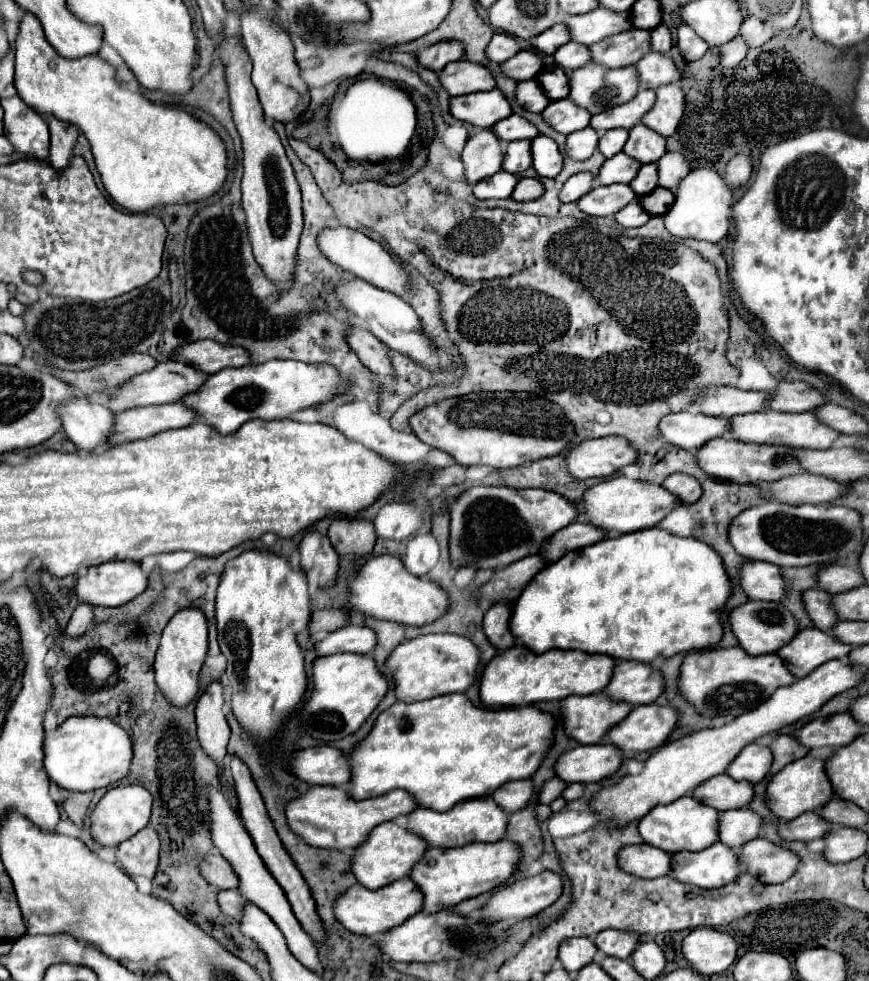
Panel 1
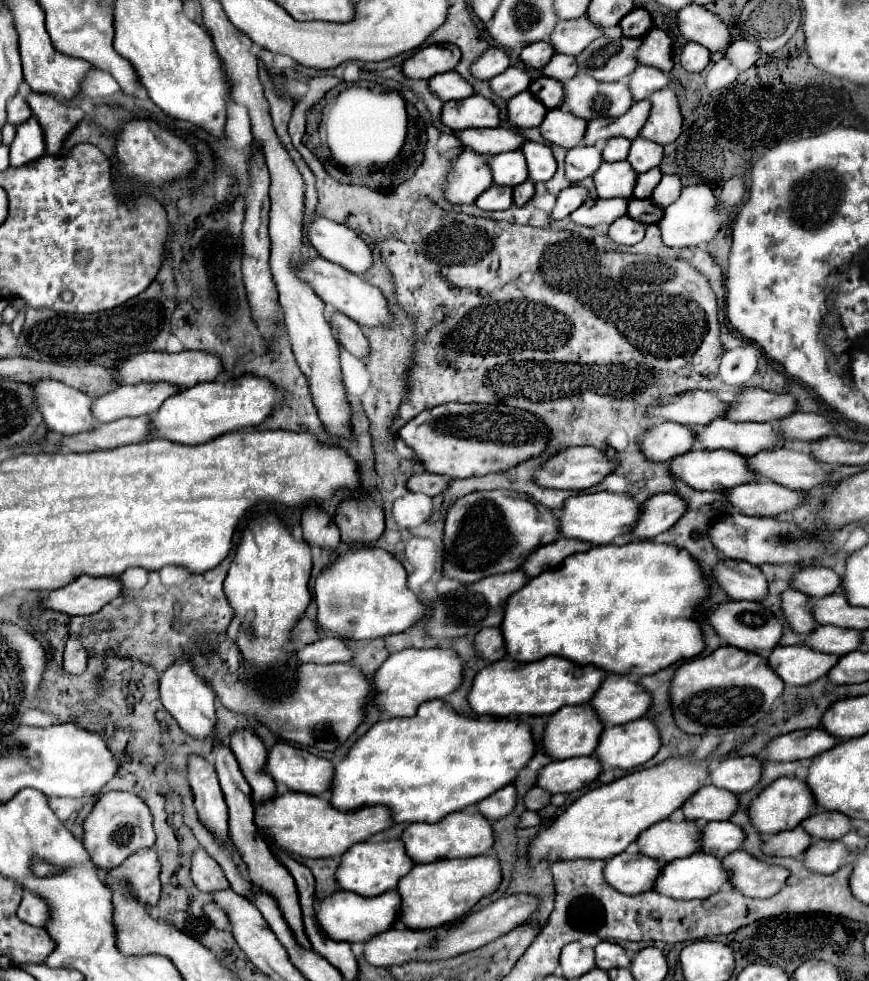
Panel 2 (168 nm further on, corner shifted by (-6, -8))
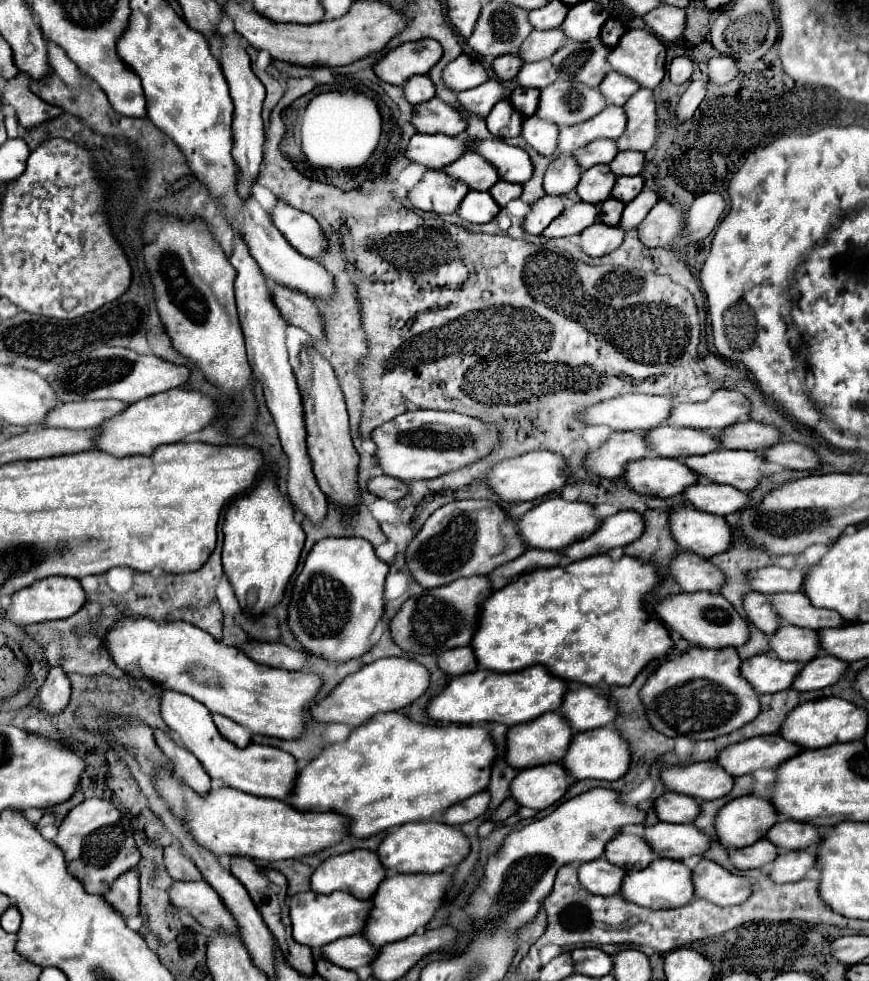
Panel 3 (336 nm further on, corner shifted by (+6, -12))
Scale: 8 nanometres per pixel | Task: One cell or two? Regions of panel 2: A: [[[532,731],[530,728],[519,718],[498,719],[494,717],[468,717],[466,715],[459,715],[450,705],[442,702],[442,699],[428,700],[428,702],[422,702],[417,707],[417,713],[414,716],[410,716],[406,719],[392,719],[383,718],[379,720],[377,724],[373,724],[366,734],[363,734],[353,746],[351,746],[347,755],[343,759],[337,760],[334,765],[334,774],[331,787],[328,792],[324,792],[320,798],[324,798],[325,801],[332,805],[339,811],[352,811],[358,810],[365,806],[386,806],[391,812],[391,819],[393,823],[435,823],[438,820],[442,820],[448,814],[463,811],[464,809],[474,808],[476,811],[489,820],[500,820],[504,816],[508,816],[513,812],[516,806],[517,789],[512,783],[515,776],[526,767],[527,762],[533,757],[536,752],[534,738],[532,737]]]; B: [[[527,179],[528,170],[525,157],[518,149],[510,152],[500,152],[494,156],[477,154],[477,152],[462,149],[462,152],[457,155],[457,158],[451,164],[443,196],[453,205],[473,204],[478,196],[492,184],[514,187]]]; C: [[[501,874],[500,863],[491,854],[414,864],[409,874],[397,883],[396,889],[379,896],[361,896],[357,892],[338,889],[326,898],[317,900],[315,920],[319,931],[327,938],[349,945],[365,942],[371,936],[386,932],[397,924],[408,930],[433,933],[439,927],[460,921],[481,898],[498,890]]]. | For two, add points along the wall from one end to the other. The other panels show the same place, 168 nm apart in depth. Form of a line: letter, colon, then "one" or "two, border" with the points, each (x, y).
A: two, border (512, 783), (505, 784), (491, 795), (487, 795), (479, 800), (474, 805), (474, 808)
B: two, border (488, 155), (485, 162), (493, 183)
C: two, border (396, 889), (400, 897), (397, 923)

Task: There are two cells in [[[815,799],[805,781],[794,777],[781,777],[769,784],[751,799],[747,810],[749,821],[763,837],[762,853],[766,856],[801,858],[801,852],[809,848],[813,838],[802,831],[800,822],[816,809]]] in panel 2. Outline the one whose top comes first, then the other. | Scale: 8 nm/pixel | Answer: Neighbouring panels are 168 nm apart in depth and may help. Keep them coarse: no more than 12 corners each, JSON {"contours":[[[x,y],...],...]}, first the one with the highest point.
{"contours":[[[781,777],[751,799],[764,838],[796,828],[816,808],[805,781]],[[800,825],[763,839],[764,855],[801,858],[813,841]]]}

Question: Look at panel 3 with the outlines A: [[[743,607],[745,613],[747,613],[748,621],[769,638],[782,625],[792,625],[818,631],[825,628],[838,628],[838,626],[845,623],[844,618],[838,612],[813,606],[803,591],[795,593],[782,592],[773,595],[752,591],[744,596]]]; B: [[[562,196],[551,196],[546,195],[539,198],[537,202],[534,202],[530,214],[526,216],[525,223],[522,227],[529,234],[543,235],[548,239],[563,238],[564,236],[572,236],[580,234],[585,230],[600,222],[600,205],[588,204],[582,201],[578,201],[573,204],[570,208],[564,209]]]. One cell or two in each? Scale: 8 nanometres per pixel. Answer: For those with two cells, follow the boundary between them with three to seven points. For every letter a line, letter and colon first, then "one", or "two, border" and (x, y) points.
A: two, border (770, 595), (769, 602), (782, 624)
B: two, border (563, 208), (544, 228), (542, 234)

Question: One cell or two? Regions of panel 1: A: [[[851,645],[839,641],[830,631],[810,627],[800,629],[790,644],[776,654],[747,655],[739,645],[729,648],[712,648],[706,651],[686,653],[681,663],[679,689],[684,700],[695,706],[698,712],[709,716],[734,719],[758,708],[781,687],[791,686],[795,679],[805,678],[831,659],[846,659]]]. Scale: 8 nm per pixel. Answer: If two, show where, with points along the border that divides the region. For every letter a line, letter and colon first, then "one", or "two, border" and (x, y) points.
A: two, border (778, 653), (777, 655), (796, 678)

